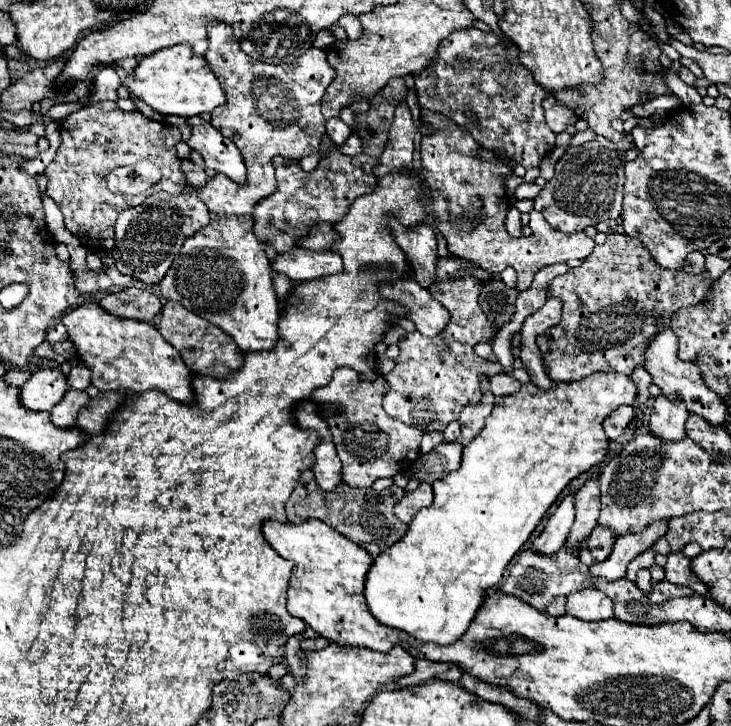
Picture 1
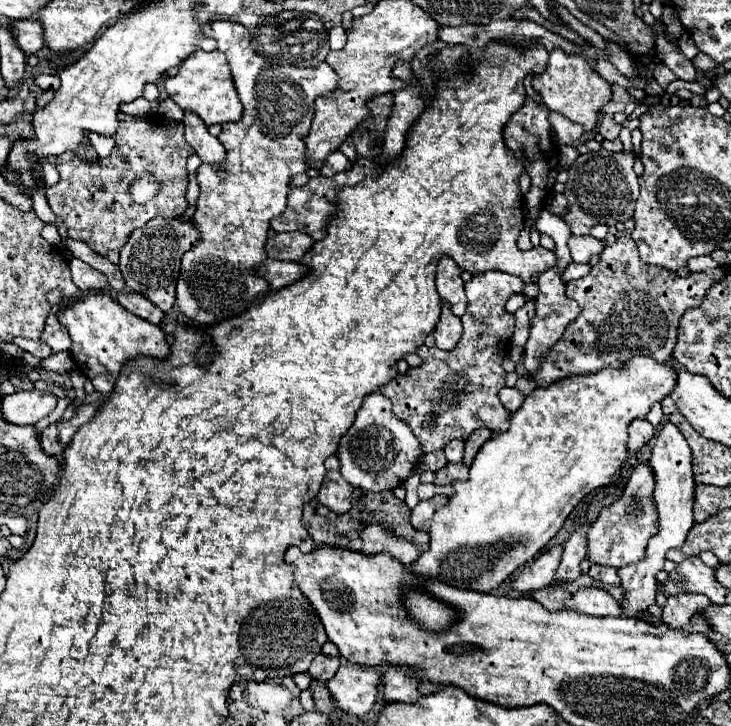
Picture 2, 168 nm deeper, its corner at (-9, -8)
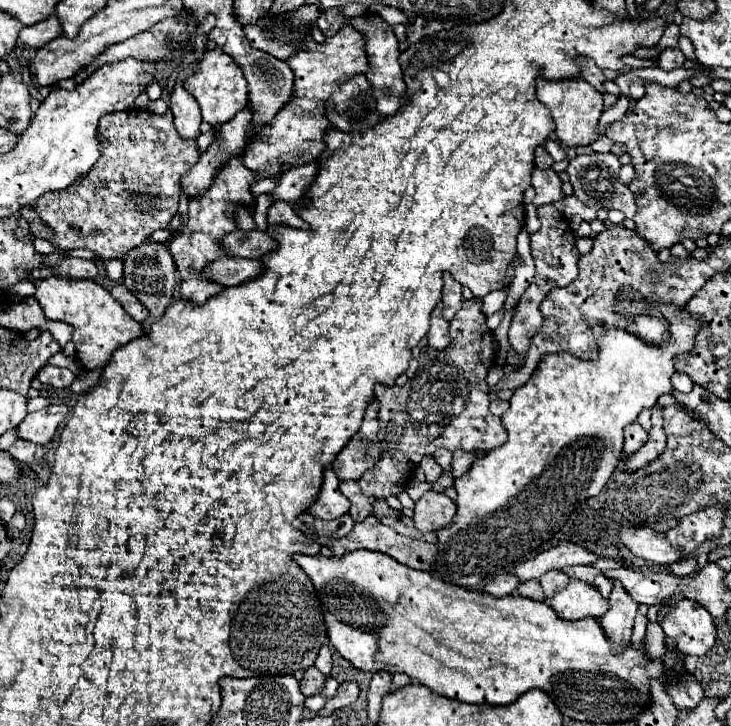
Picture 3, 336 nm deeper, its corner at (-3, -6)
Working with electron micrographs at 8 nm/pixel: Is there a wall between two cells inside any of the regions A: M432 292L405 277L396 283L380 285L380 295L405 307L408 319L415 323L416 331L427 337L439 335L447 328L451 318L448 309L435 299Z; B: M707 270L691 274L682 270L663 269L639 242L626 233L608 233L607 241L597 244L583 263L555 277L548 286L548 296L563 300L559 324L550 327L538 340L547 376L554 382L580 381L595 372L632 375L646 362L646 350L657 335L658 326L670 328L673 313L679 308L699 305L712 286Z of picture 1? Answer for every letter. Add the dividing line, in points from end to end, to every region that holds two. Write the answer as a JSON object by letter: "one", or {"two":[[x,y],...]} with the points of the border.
{"A":"one","B":"one"}

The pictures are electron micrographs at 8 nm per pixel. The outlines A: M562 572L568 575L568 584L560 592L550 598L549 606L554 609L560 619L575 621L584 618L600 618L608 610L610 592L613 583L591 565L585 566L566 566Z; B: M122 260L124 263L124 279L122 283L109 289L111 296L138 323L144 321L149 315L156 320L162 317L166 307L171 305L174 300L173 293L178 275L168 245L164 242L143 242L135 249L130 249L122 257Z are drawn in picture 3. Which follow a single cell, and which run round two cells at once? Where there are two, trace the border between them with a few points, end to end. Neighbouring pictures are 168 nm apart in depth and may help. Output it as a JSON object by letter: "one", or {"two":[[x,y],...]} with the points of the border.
{"A":{"two":[[569,578],[577,578],[587,584],[591,584],[606,599]]},"B":{"two":[[122,282],[137,298],[149,314]]}}

